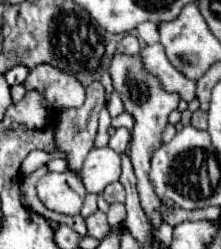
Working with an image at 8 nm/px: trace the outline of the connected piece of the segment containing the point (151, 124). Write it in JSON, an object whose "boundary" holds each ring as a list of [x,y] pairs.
{"boundary":[[[115,53],[113,61],[109,65],[109,75],[113,81],[113,89],[115,93],[119,93],[125,111],[135,119],[135,127],[131,131],[131,161],[135,167],[135,175],[137,175],[137,189],[139,189],[139,197],[141,197],[141,207],[145,209],[145,213],[149,215],[153,225],[161,223],[161,217],[157,213],[157,207],[161,205],[161,199],[155,195],[147,171],[149,171],[149,159],[151,153],[161,145],[161,133],[167,125],[167,117],[173,109],[177,109],[181,97],[177,97],[177,93],[165,93],[165,89],[161,89],[161,81],[157,81],[157,77],[153,77],[153,73],[145,73],[145,65],[141,65],[141,55],[125,55],[125,53]]]}

